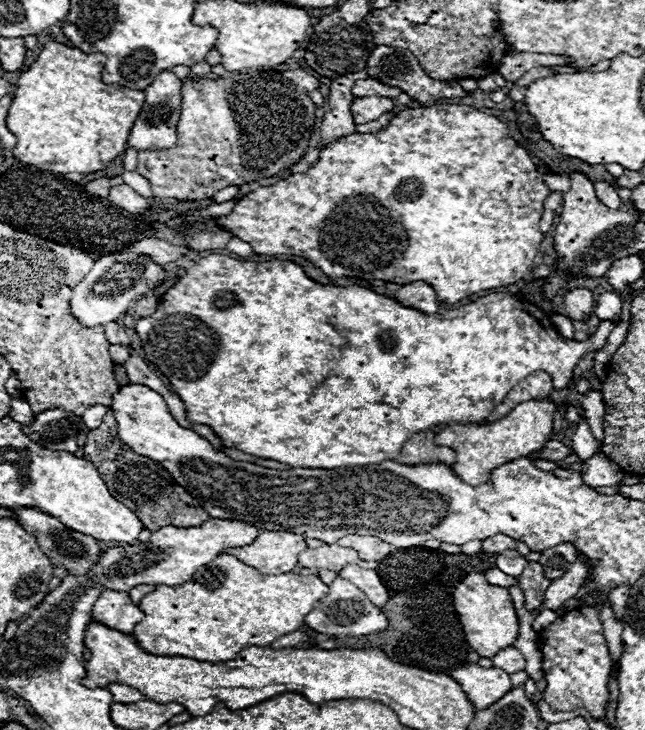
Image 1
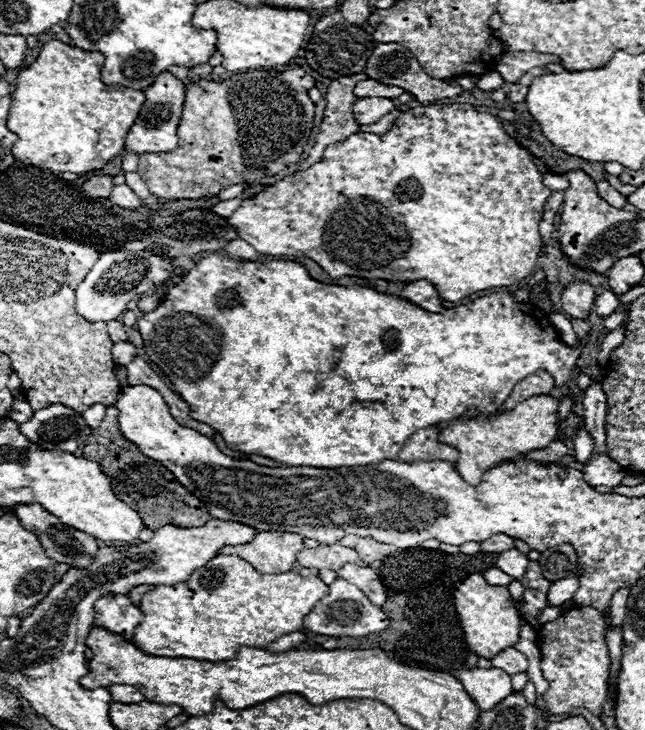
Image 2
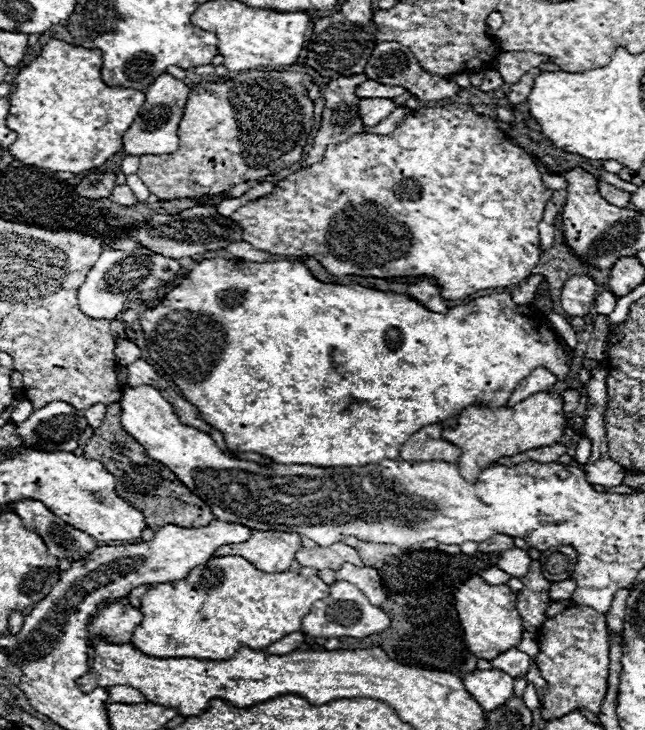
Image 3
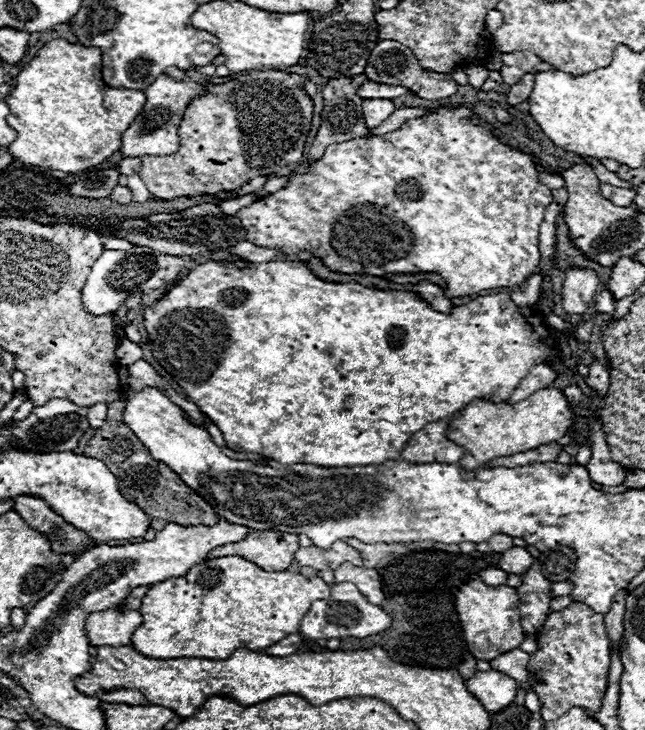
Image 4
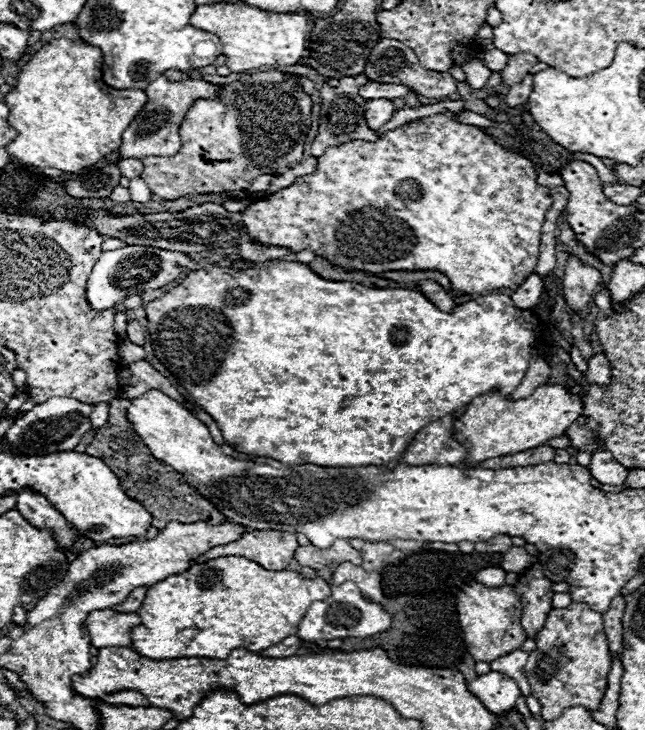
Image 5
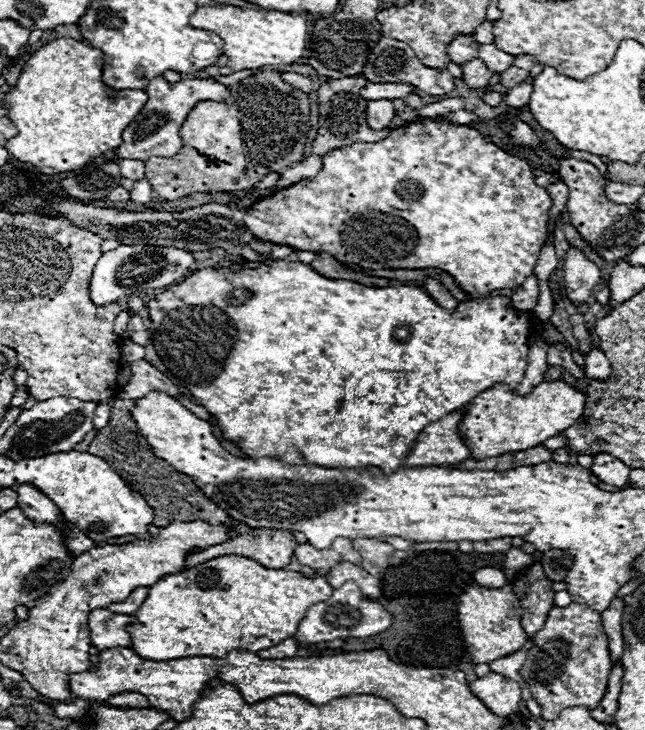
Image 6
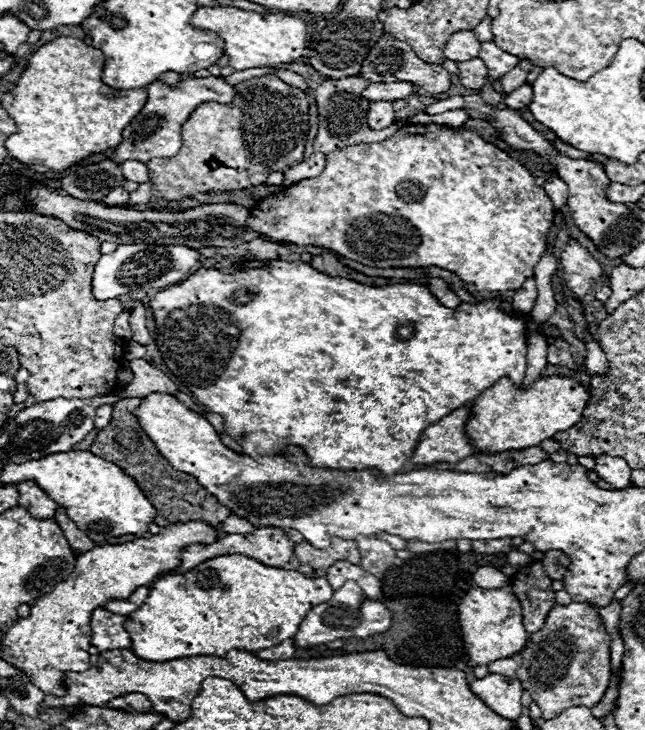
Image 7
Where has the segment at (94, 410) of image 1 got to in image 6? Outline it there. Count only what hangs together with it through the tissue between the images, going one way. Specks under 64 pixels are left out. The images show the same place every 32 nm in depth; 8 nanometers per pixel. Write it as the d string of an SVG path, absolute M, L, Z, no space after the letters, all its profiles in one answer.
M100 404L98 408L96 408L96 412L94 412L94 428L96 430L100 430L100 428L104 428L106 424L108 424L108 420L110 420L110 404Z

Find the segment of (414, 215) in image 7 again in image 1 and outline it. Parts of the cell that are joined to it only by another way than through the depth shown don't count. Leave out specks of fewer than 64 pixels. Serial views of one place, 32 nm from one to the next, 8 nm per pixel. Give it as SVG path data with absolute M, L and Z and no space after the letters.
M436 104L428 108L420 106L420 108L402 110L398 116L392 118L388 128L384 128L382 132L350 134L348 138L342 138L330 144L326 150L322 150L320 160L312 168L300 174L292 174L286 180L276 182L274 186L256 188L254 192L246 194L240 200L240 204L232 210L232 214L220 216L218 222L222 224L222 228L234 232L234 236L248 242L258 254L304 256L306 260L322 268L322 272L328 274L330 278L354 276L354 278L364 278L364 280L386 280L394 284L410 284L416 280L424 280L436 290L436 296L440 298L440 302L454 304L480 290L508 286L508 284L522 280L526 274L530 274L530 270L534 268L534 258L542 244L538 222L542 218L542 206L548 196L550 196L550 190L546 188L542 174L536 172L536 164L532 162L528 150L524 150L510 136L504 122L500 122L496 116L478 112L476 108L466 106L466 104Z

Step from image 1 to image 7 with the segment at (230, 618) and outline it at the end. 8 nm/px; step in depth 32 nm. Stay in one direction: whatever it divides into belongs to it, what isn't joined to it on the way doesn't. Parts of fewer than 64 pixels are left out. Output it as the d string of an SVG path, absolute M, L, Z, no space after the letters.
M240 554L216 556L200 566L192 568L188 574L168 574L150 586L150 594L140 606L128 614L126 630L132 638L132 652L146 662L166 662L186 656L226 656L226 652L238 648L246 652L258 652L264 648L278 646L282 640L294 638L302 620L320 602L328 602L334 590L326 578L308 578L296 570L268 568L258 560Z

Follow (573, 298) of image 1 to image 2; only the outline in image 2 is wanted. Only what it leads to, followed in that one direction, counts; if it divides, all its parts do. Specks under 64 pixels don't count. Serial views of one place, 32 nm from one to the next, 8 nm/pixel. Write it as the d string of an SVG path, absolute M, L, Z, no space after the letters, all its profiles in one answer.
M570 282L562 290L562 308L572 318L588 318L594 304L594 286L588 282Z

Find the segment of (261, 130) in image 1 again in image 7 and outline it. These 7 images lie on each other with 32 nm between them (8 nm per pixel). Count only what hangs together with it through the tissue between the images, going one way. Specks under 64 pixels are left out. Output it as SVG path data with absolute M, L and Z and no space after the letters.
M274 74L246 80L238 84L238 94L230 104L204 102L182 126L182 148L174 158L152 158L146 162L154 190L164 200L192 198L210 190L242 190L264 184L270 172L292 168L302 160L308 132L308 96L294 86L288 86Z

